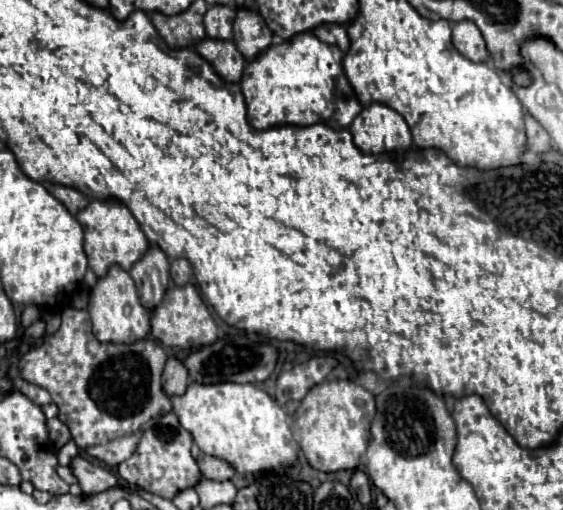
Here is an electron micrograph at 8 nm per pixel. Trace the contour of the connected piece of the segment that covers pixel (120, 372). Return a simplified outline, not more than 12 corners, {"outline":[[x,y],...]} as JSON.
{"outline":[[88,312],[26,352],[84,454],[118,466],[172,412],[152,338],[100,344]]}

